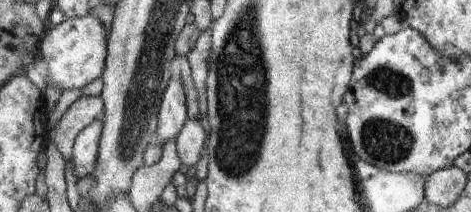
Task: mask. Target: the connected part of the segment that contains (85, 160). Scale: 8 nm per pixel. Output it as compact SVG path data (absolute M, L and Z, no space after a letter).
M95 120L91 122L75 138L72 147L72 170L81 179L87 177L94 168L98 154L99 136L103 127L103 122Z

